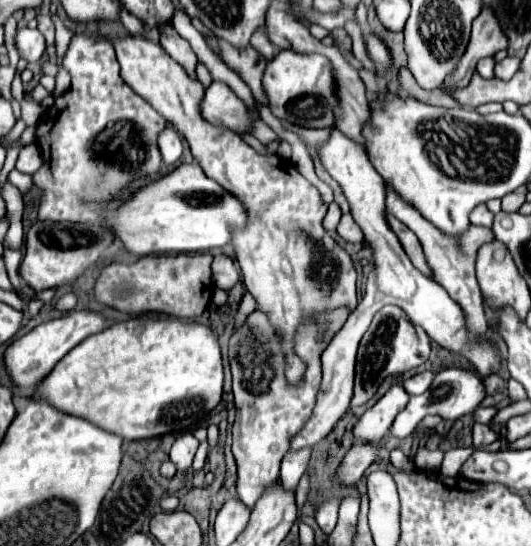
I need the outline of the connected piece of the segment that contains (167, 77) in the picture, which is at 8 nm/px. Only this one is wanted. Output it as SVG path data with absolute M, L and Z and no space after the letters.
M141 36L119 38L113 46L123 80L185 136L203 172L245 204L249 224L233 232L231 244L247 290L257 298L257 308L269 314L271 324L283 340L283 352L287 354L285 376L289 384L295 384L305 372L305 364L293 354L297 326L303 320L311 320L313 312L337 306L357 306L357 272L353 262L321 226L327 206L321 202L317 188L295 170L291 160L279 156L265 158L235 132L209 124L201 116L205 88L201 82L191 80L183 66L161 46Z

